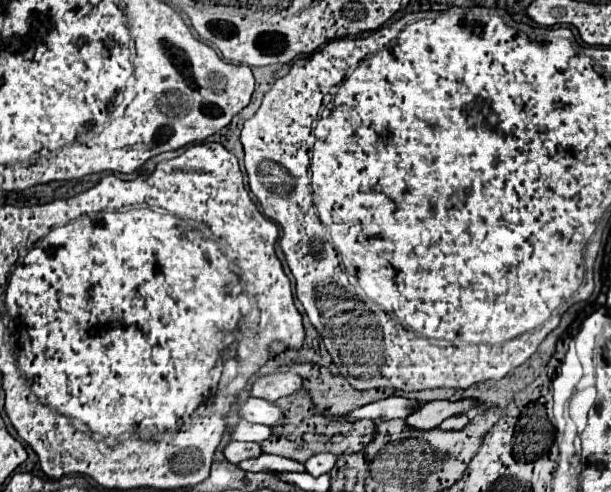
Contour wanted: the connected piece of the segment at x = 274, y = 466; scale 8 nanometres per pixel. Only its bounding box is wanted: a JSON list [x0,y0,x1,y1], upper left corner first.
[238,454,302,472]

